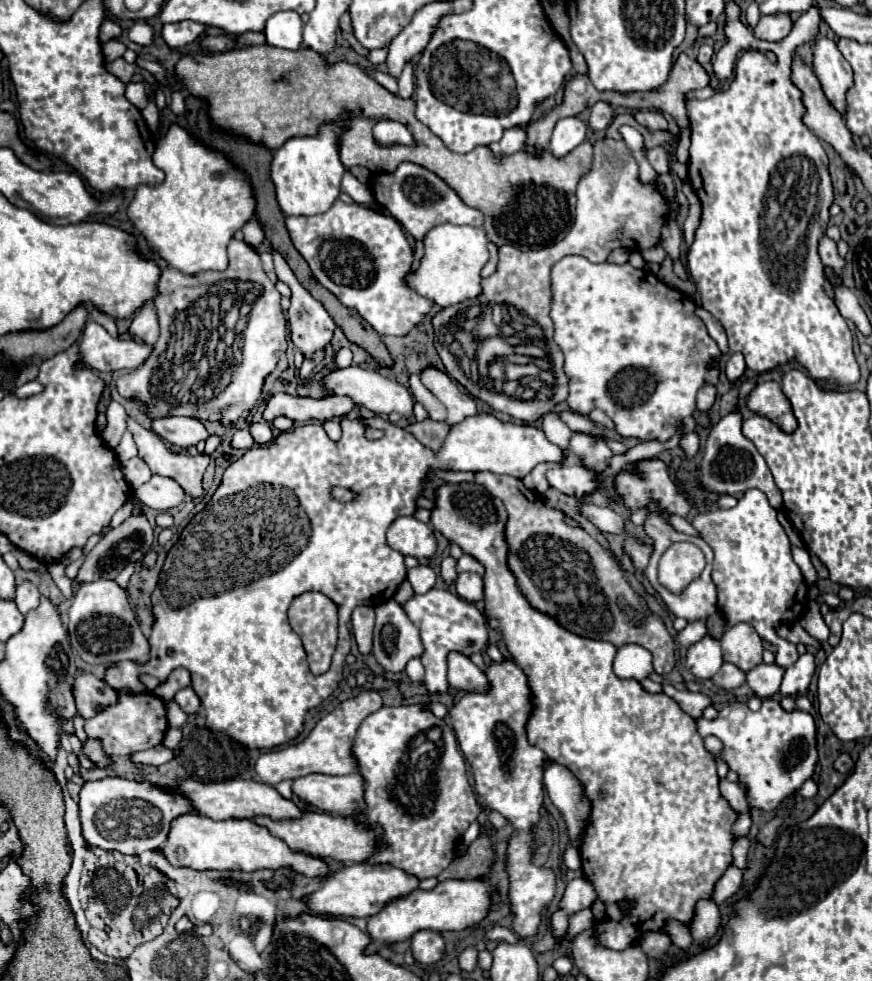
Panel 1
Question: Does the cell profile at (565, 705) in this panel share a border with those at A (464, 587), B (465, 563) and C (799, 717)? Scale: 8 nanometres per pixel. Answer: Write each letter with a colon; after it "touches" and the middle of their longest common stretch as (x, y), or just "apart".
A: touches (483, 587)
B: touches (477, 561)
C: touches (697, 728)

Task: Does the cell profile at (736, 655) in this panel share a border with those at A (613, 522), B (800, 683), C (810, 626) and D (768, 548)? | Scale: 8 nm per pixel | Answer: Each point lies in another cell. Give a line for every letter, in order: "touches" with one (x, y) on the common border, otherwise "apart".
A: apart
B: apart
C: apart
D: touches (748, 624)

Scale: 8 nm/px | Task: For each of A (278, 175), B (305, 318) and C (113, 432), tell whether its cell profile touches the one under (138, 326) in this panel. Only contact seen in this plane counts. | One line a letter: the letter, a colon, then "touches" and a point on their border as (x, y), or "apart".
A: apart
B: apart
C: apart

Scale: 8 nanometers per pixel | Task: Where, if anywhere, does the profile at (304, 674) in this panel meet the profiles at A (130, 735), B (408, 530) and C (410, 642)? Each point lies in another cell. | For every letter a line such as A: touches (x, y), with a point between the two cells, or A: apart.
A: touches (132, 693)
B: touches (386, 534)
C: touches (383, 602)

